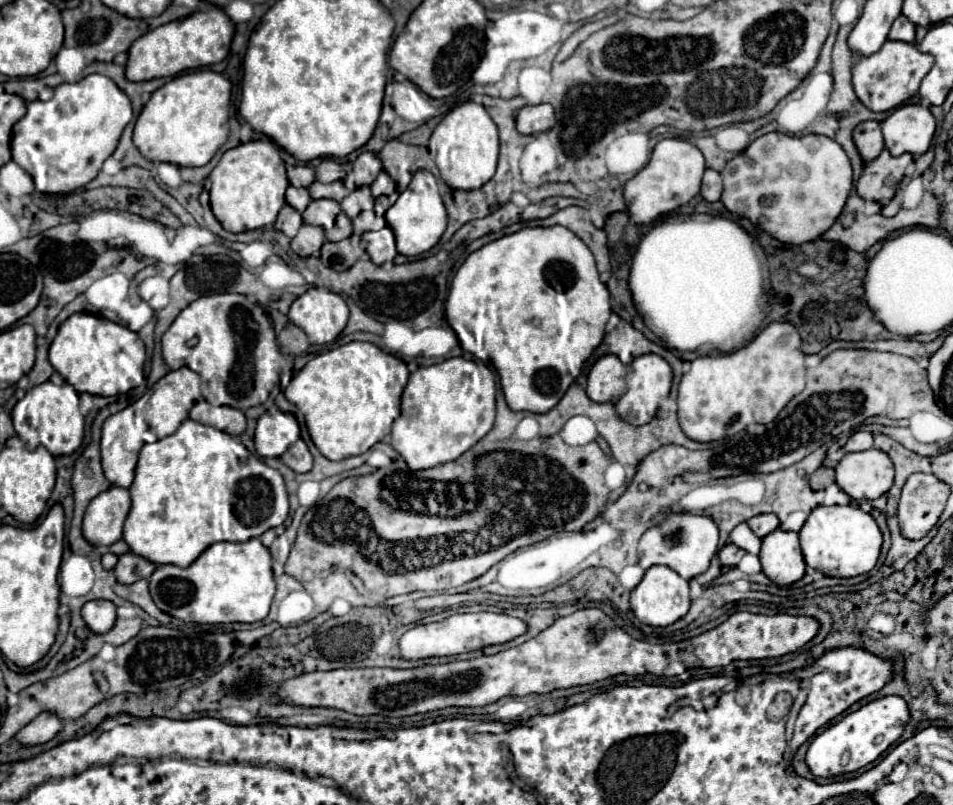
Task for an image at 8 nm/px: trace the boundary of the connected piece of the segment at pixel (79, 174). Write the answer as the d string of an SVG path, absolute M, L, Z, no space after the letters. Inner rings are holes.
M90 74L80 82L60 84L52 100L30 102L26 116L14 124L12 160L32 176L38 192L70 194L96 178L130 120L130 98L108 76Z

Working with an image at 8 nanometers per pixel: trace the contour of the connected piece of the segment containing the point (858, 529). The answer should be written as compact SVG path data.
M854 502L846 506L818 506L810 512L800 530L800 548L806 566L832 578L850 578L866 574L876 566L882 548L882 532L876 520Z

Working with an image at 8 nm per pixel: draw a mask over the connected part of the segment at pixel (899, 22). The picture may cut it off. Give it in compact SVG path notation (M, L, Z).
M900 14L894 20L888 38L890 40L902 40L902 42L914 42L914 24L904 14Z

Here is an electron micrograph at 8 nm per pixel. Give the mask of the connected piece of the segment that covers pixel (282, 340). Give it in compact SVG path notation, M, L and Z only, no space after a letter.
M288 324L288 326L278 334L278 344L280 344L282 352L292 354L292 356L302 354L302 352L310 346L306 334L304 334L298 326L294 326L294 324Z

